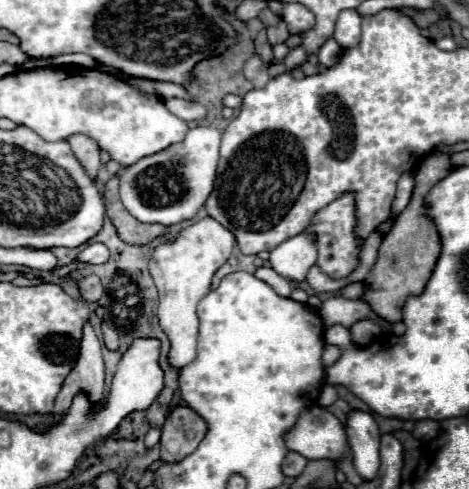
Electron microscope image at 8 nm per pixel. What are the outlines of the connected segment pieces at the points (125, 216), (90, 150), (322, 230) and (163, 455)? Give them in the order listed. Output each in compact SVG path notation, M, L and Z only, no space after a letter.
M116 176L112 180L108 180L108 184L104 188L104 202L106 202L108 218L116 226L118 236L124 238L124 242L150 244L154 238L166 234L166 226L142 224L122 206L120 196L118 196L118 178Z
M72 134L72 138L68 138L76 158L82 162L82 166L86 168L90 178L96 178L96 172L100 168L100 146L96 140L88 138L86 134Z
M344 194L342 198L334 200L330 206L322 208L312 224L306 228L308 232L314 232L318 238L318 266L324 274L328 274L330 278L346 278L358 264L358 252L362 242L354 236L354 226L356 226L356 216L354 216L356 208L354 208L354 196L352 194Z
M178 406L168 416L160 438L160 462L180 462L196 450L206 434L206 422L190 408Z

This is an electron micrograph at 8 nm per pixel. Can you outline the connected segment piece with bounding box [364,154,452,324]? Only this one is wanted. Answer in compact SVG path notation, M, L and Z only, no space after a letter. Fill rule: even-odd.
M432 154L428 156L418 174L416 174L416 186L410 204L406 210L398 216L398 222L388 232L388 236L382 240L378 248L376 264L372 266L368 278L364 280L364 298L372 306L372 310L386 322L394 324L402 320L402 306L408 296L424 292L424 286L436 266L436 260L440 256L440 238L436 232L436 226L426 218L424 210L424 196L430 192L430 188L446 178L452 170L452 164L446 154Z

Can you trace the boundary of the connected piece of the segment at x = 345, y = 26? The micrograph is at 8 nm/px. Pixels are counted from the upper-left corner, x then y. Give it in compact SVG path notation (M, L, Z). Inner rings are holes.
M356 10L340 12L334 34L332 34L332 38L340 44L340 48L346 50L356 46L356 42L360 42L360 22L362 22L362 16Z

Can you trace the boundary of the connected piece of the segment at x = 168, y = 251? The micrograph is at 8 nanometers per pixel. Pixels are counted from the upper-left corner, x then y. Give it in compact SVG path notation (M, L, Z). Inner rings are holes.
M204 218L188 228L184 228L174 242L164 242L156 248L150 260L150 274L158 288L158 320L162 330L170 340L168 364L174 368L184 368L196 358L198 340L198 302L210 292L210 282L214 272L228 260L236 238L214 218Z

